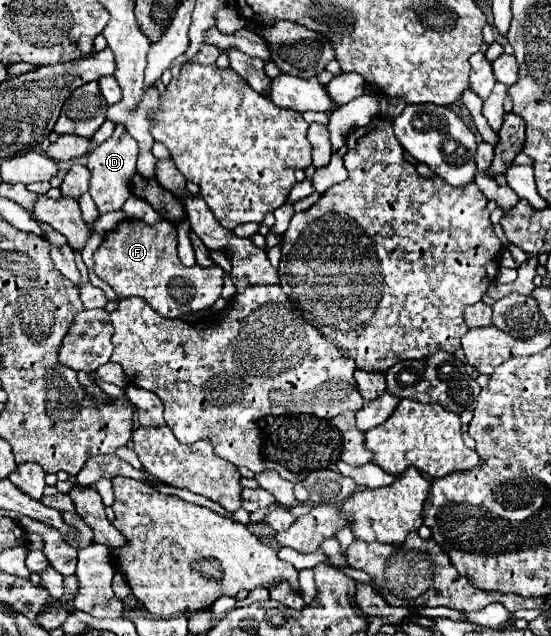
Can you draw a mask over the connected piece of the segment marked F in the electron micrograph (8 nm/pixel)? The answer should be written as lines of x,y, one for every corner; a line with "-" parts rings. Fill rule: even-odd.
136,219
122,221
110,231
94,253
94,271
122,297
142,297
162,317
176,319
192,311
210,309
222,293
224,271
216,267
184,267
176,251
176,227
168,221
146,225

